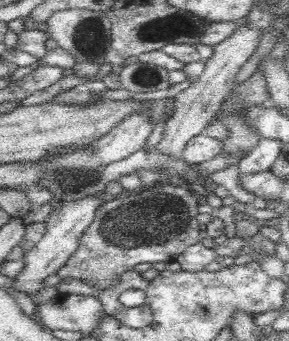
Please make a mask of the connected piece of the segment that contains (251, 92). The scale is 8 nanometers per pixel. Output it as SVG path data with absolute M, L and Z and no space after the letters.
M261 62L258 65L258 69L249 77L245 82L242 82L238 86L235 86L230 95L226 97L222 107L218 113L219 121L225 125L228 131L228 138L224 139L222 145L222 153L227 153L230 156L238 157L238 166L240 161L244 161L250 153L258 147L258 143L262 141L262 136L260 132L256 130L256 125L252 124L252 120L247 117L247 113L250 108L256 106L256 108L268 108L271 104L271 92L267 84L267 79L263 74L263 69L261 69Z

